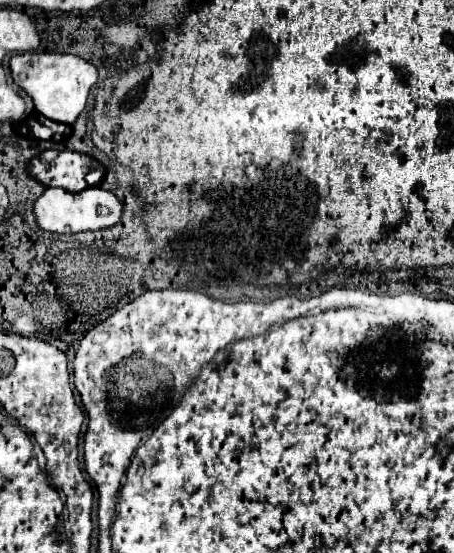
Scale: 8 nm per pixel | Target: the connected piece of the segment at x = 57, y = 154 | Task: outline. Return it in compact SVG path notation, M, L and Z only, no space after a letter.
M45 151L29 163L29 175L45 187L61 187L65 191L83 191L85 175L99 163L91 155L77 151Z

